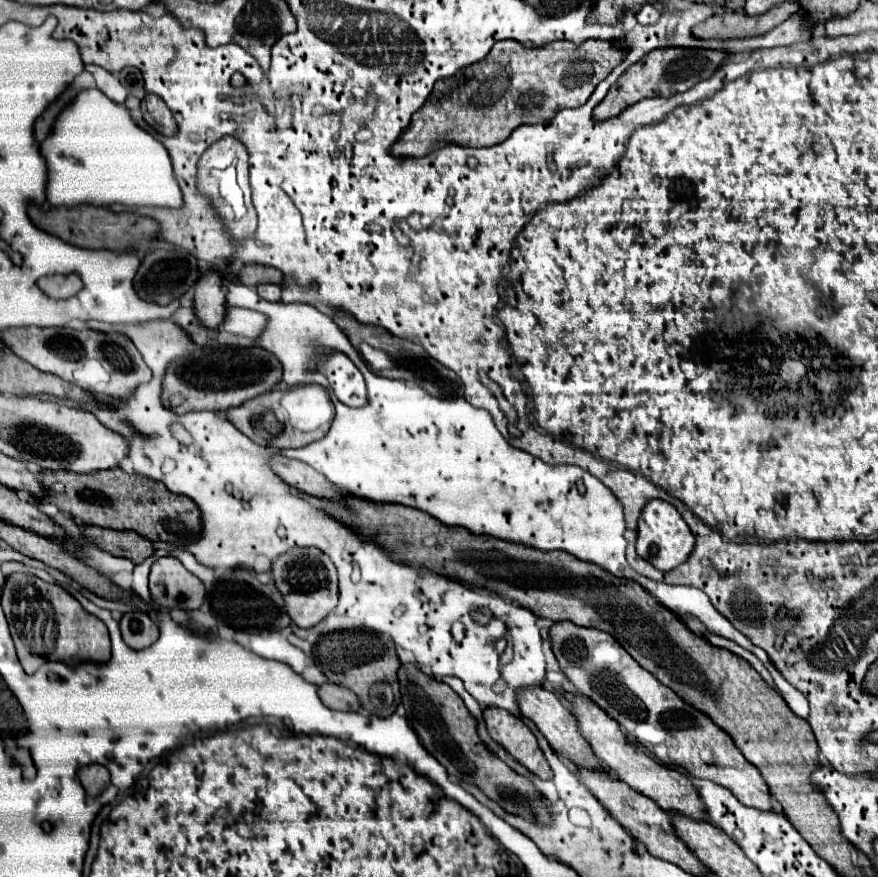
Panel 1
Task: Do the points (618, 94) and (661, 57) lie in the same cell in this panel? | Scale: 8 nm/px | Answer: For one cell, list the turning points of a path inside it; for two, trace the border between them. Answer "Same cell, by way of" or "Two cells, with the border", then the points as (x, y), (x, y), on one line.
Same cell, by way of (628, 96), (630, 89)

